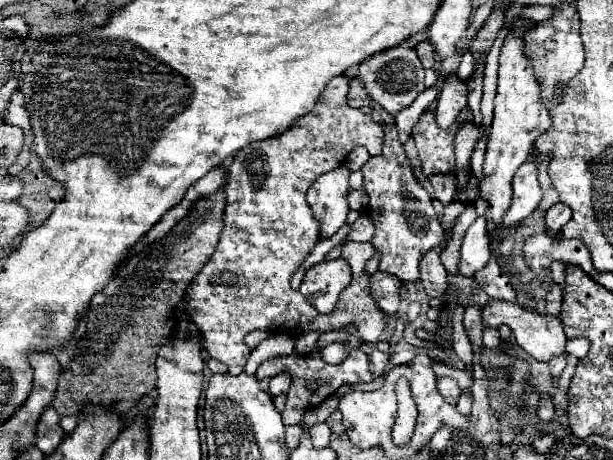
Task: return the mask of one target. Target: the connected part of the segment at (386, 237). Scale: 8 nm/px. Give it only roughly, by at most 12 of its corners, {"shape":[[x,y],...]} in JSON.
{"shape":[[395,123],[361,167],[379,271],[419,279],[443,243]]}

